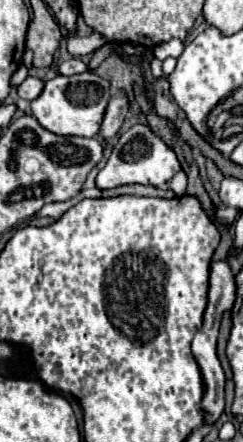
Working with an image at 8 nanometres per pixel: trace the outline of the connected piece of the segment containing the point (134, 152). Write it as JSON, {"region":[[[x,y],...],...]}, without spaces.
{"region":[[[138,123],[130,127],[124,135],[120,135],[120,141],[114,145],[104,169],[100,169],[100,173],[96,175],[96,187],[112,189],[112,187],[128,185],[128,183],[160,187],[166,181],[170,181],[180,169],[182,167],[176,159],[176,153],[158,135],[154,135],[150,127]]]}

